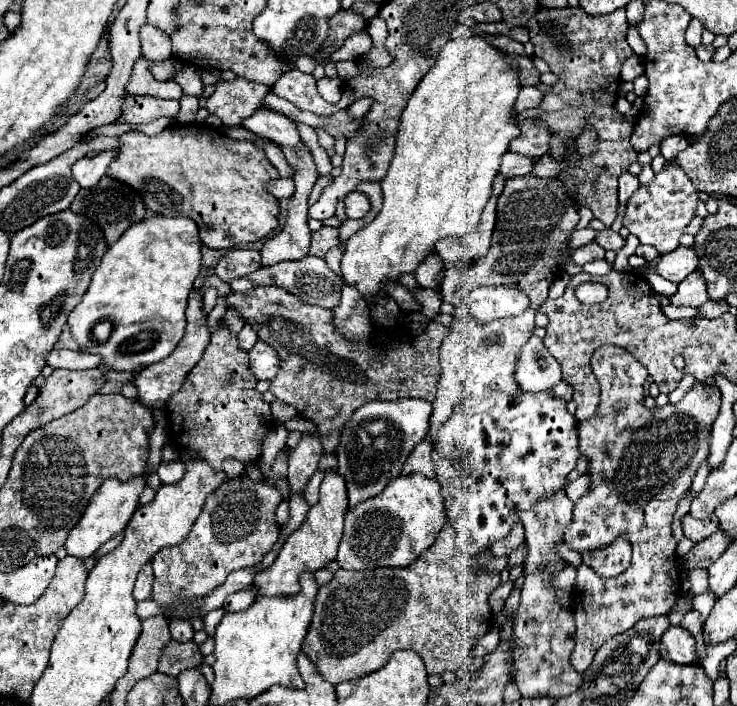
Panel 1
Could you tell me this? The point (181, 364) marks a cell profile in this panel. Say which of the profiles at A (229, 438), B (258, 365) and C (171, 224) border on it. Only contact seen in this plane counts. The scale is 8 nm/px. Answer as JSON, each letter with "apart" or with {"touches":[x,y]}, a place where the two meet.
{"A":{"touches":[188,372]},"B":"apart","C":{"touches":[182,334]}}

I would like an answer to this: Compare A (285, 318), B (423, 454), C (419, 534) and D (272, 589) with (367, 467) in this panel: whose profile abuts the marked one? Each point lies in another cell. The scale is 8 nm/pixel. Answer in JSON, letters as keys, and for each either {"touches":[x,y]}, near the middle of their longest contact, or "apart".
{"A":{"touches":[352,414]},"B":{"touches":[410,454]},"C":{"touches":[376,495]},"D":{"touches":[345,488]}}

